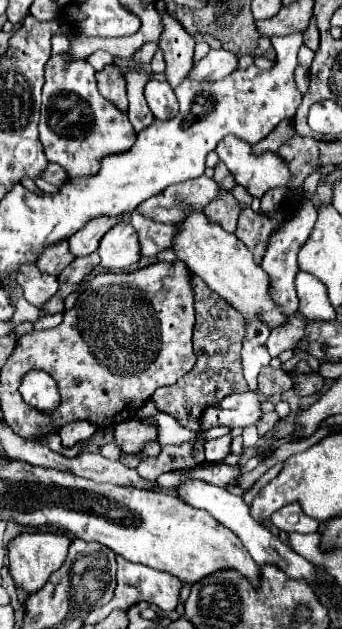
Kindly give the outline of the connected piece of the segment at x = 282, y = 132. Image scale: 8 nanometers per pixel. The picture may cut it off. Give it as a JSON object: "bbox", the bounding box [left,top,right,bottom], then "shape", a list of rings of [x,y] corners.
{"bbox":[254,120,296,152],"shape":[[[284,120],[284,122],[280,122],[280,126],[276,126],[276,130],[272,132],[272,136],[270,138],[264,138],[260,144],[256,144],[254,150],[256,152],[264,152],[264,150],[274,150],[276,152],[294,134],[296,134],[296,130],[292,128],[292,122],[290,120]]]}

